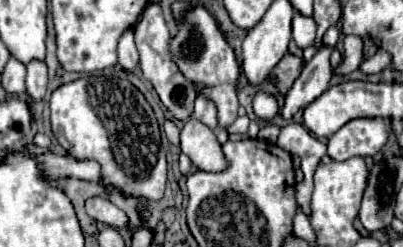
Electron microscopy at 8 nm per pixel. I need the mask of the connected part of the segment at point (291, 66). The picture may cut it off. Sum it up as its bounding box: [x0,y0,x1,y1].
[272,54,302,94]

